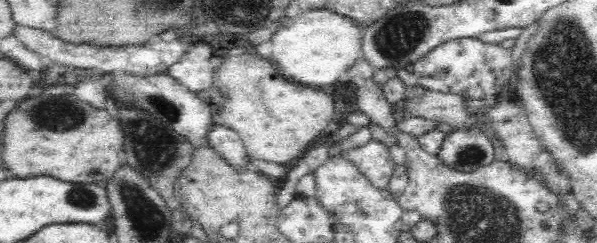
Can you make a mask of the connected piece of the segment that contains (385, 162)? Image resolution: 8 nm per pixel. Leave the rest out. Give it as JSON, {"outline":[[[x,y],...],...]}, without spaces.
{"outline":[[[371,139],[365,146],[349,150],[347,154],[341,156],[351,159],[353,164],[359,167],[359,171],[374,182],[374,186],[389,187],[390,177],[396,164],[389,155],[389,147],[383,142]]]}

